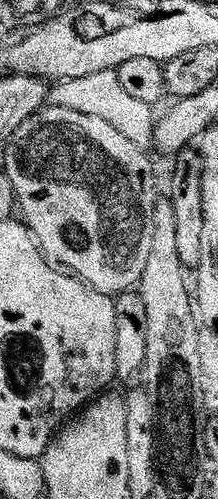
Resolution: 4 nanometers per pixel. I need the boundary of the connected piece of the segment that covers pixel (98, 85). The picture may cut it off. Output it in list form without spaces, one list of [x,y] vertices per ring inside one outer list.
[[[102,71],[99,75],[60,82],[50,88],[49,99],[52,104],[55,102],[59,109],[64,109],[71,103],[72,114],[85,115],[107,124],[105,126],[121,133],[139,150],[147,151],[154,144],[155,116],[151,113],[150,104],[133,101],[129,93],[121,89],[121,81],[115,71]]]

